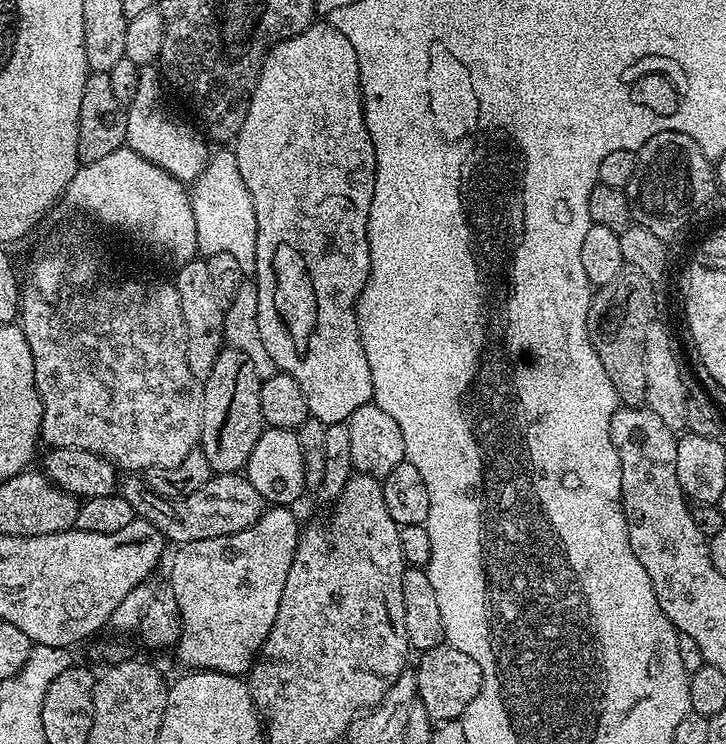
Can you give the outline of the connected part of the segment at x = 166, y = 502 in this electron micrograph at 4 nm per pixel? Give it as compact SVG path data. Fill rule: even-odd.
M234 472L213 475L212 480L202 486L202 490L194 490L194 494L179 498L159 496L136 474L125 475L118 492L126 498L126 502L130 502L139 519L150 522L150 526L164 535L165 541L172 543L173 540L173 545L176 546L198 542L202 538L222 538L226 534L238 534L238 530L254 526L254 522L258 522L258 518L266 511L262 494L254 490L247 475Z

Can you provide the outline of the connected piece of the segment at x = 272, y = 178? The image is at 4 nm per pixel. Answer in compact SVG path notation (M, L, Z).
M313 22L306 30L280 40L269 48L264 64L260 68L256 88L252 91L246 122L242 122L242 130L238 130L236 135L234 151L238 162L238 174L242 174L242 182L246 182L246 190L250 194L250 202L254 202L256 215L254 283L258 294L258 333L261 334L262 345L276 363L277 369L290 374L290 378L298 382L302 390L302 398L306 398L308 415L318 418L318 422L326 426L345 423L350 418L350 414L358 410L358 406L372 400L372 371L370 362L366 362L366 350L362 350L356 317L356 300L366 286L370 274L368 215L370 202L374 198L374 174L376 173L374 142L370 142L370 134L366 130L364 121L364 99L360 93L358 54L354 54L354 46L350 46L346 34L342 34L331 22L324 22L324 24Z

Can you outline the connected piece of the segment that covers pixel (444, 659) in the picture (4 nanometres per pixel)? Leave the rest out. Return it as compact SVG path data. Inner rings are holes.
M447 642L419 653L418 659L420 661L414 665L416 694L418 702L426 706L426 714L434 722L459 720L466 706L470 706L482 690L482 666L478 666L470 654L462 654L462 650Z

